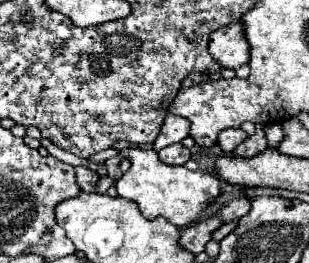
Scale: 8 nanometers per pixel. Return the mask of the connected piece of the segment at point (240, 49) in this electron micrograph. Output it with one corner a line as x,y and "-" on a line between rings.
233,21
211,33
209,55
227,69
237,69
249,61
249,45
243,37
241,21

